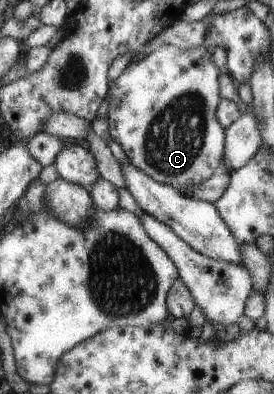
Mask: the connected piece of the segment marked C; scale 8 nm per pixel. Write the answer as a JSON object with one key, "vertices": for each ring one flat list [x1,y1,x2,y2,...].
{"vertices":[[160,45,142,60,126,66,124,72,110,82,107,92,110,137,127,149,127,158,132,165,155,181,173,186,183,195,187,194,187,189,208,180,223,164,225,129,216,114,221,99,218,77,222,71,210,57,204,45,189,49]]}

